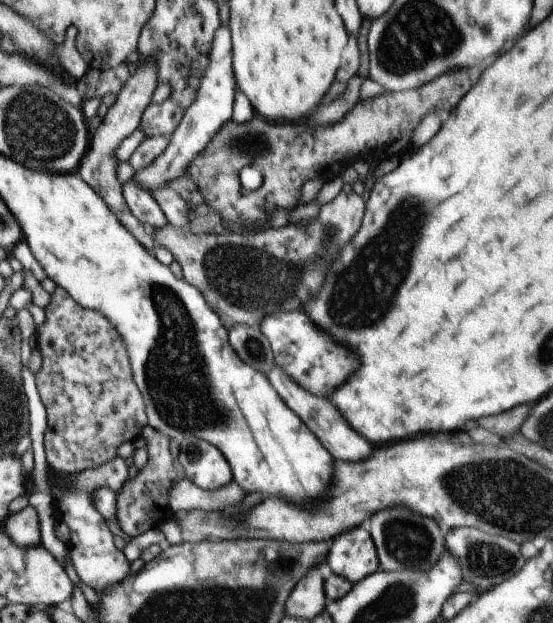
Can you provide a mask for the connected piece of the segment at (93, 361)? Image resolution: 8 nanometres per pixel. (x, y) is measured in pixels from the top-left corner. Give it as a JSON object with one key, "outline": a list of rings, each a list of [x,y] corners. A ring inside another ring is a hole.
{"outline":[[[59,286],[44,310],[47,320],[35,330],[43,366],[34,375],[47,414],[44,452],[54,472],[73,475],[107,464],[116,458],[119,446],[139,441],[148,418],[115,326],[103,314],[81,307]]]}

